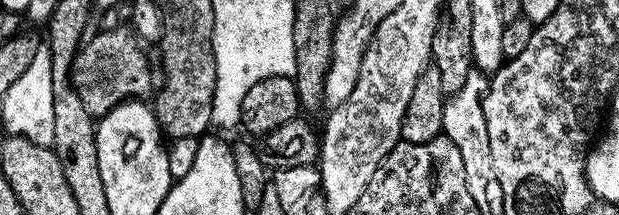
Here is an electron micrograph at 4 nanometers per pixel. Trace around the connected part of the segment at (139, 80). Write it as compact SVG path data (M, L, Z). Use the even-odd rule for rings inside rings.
M121 26L95 33L79 48L70 78L74 81L74 89L80 94L80 102L84 102L84 110L88 110L90 116L101 118L108 115L117 104L125 104L131 98L145 97L145 92L155 87L156 76L154 80L149 72L150 64L142 53L143 45L133 31ZM118 51L122 51L122 68L118 68Z

